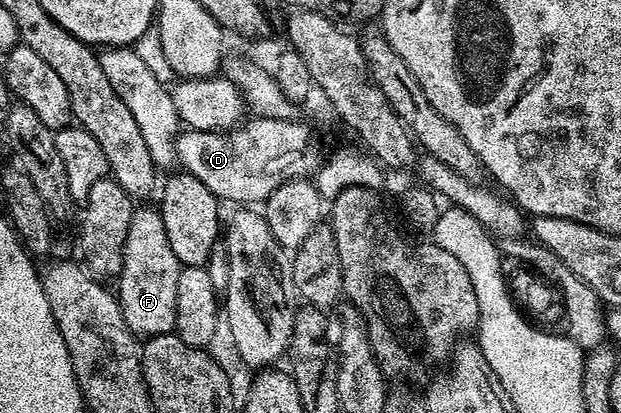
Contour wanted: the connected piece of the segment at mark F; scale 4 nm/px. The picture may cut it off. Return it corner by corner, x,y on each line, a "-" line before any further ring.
135,207
132,222
128,222
128,238
124,238
124,262
122,273
116,277
116,295
122,308
122,317
128,331
138,338
151,336
168,336
175,331
176,322
176,282
180,279
180,270
184,267
172,254
172,246
168,246
168,230
164,230
164,218
157,207

